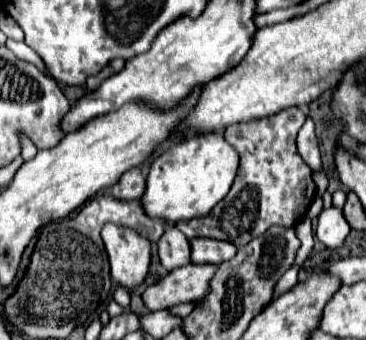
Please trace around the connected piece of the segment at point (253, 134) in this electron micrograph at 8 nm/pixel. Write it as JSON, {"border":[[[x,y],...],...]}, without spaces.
{"border":[[[287,108],[271,118],[229,126],[227,142],[239,154],[239,170],[229,194],[211,210],[207,218],[179,222],[177,228],[191,240],[197,236],[233,242],[237,248],[251,238],[261,236],[267,226],[295,226],[315,198],[312,171],[297,152],[297,132],[303,126],[305,114],[299,108]]]}

